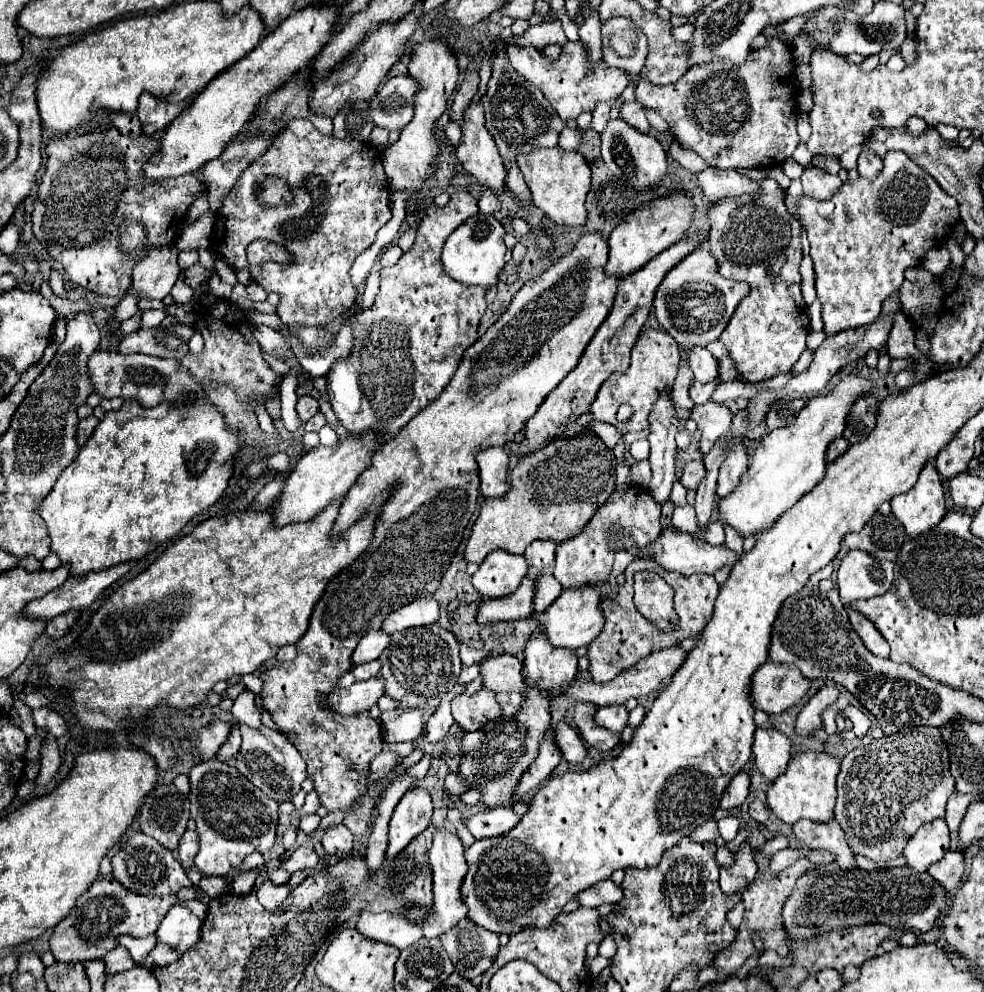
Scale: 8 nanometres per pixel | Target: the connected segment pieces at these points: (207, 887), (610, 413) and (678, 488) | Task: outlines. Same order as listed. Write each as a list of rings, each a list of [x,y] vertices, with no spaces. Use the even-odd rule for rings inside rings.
[[[202,876],[202,880],[198,882],[198,886],[202,888],[211,898],[215,898],[227,891],[227,886],[222,877],[206,877]]]
[[[660,330],[642,332],[632,348],[630,368],[624,374],[610,374],[604,380],[604,384],[600,386],[600,390],[596,394],[596,400],[590,406],[590,414],[594,416],[594,420],[608,422],[608,424],[616,426],[622,436],[630,430],[646,430],[648,428],[648,414],[652,410],[654,400],[658,398],[660,390],[664,386],[672,386],[672,382],[676,378],[678,360],[680,360],[678,344],[674,342],[674,338],[670,338],[670,334],[660,332]],[[620,404],[628,404],[634,410],[634,416],[624,424],[616,422],[616,410]]]
[[[677,479],[674,484],[670,494],[670,500],[677,506],[684,506],[687,504],[686,501],[687,490],[680,483],[679,479]]]

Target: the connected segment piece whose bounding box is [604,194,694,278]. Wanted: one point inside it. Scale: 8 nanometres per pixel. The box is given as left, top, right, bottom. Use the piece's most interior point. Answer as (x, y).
(649, 230)

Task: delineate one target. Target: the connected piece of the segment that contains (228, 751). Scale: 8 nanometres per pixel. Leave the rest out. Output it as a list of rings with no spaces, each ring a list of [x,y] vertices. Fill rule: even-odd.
[[[232,722],[232,730],[230,730],[230,738],[222,744],[222,748],[218,750],[218,760],[226,760],[228,756],[236,756],[240,750],[240,726],[238,722]]]

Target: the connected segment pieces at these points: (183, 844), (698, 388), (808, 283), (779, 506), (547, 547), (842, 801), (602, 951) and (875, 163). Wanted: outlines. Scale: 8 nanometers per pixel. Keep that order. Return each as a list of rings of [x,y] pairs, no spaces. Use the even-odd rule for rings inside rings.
[[[186,830],[178,844],[178,860],[188,870],[194,866],[194,856],[198,854],[198,834],[194,830]]]
[[[719,378],[714,379],[714,384],[698,384],[696,380],[690,384],[690,396],[694,400],[694,404],[702,404],[710,398],[710,392],[721,382]]]
[[[806,254],[800,264],[801,292],[807,306],[810,306],[816,299],[815,272],[812,258]]]
[[[846,374],[828,394],[810,398],[798,412],[794,424],[766,434],[760,446],[754,450],[748,472],[742,476],[738,488],[718,502],[720,522],[730,524],[742,536],[756,534],[772,526],[784,510],[794,506],[800,496],[804,496],[824,478],[826,448],[832,440],[842,436],[850,406],[854,406],[858,398],[870,394],[872,386],[874,382],[860,378],[858,374]]]
[[[536,540],[526,548],[524,556],[534,570],[544,572],[554,564],[554,552],[556,552],[556,544],[552,540]]]
[[[914,726],[898,730],[890,736],[874,740],[866,748],[854,748],[842,760],[838,772],[838,800],[834,820],[842,826],[846,842],[854,854],[862,854],[874,864],[882,866],[886,860],[898,858],[914,832],[934,818],[944,818],[946,802],[954,792],[954,778],[948,774],[948,750],[942,742],[940,728]]]
[[[606,935],[602,943],[598,947],[598,955],[608,959],[609,961],[612,960],[614,954],[616,953],[617,945],[612,940],[610,935]]]
[[[864,148],[864,152],[858,158],[858,174],[864,178],[876,178],[882,170],[880,158],[874,154],[874,150]]]

